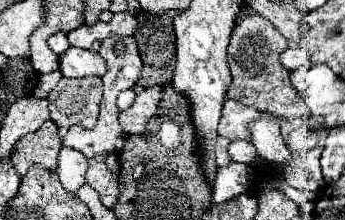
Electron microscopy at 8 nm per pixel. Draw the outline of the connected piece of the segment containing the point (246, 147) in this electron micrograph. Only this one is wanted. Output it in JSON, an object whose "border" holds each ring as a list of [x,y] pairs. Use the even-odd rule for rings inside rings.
{"border":[[[231,142],[229,144],[229,154],[235,162],[243,162],[243,164],[249,164],[257,156],[255,146],[249,144],[249,142]]]}

